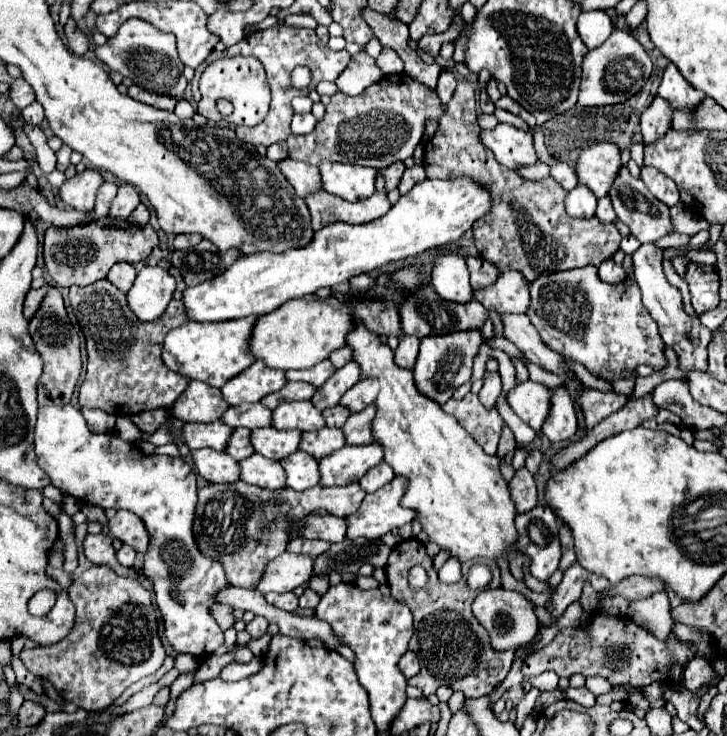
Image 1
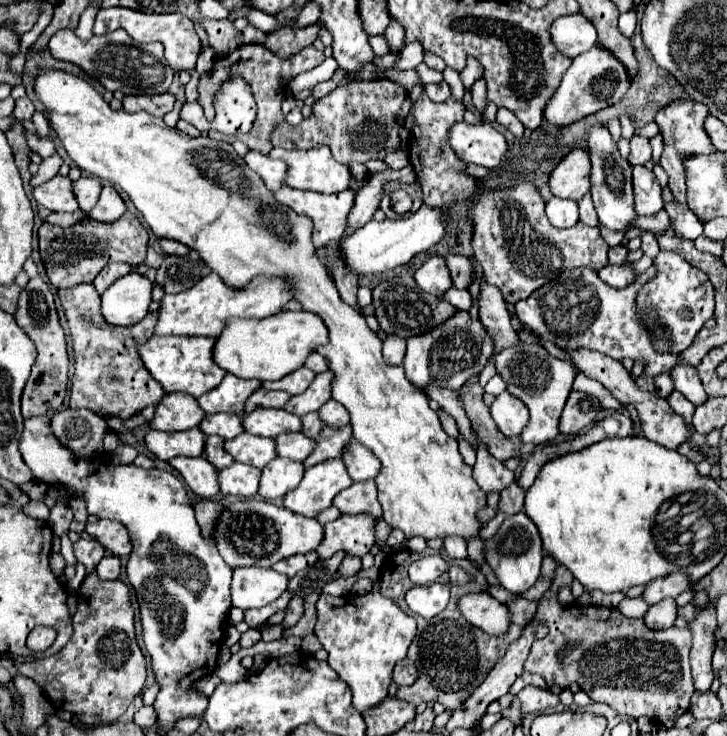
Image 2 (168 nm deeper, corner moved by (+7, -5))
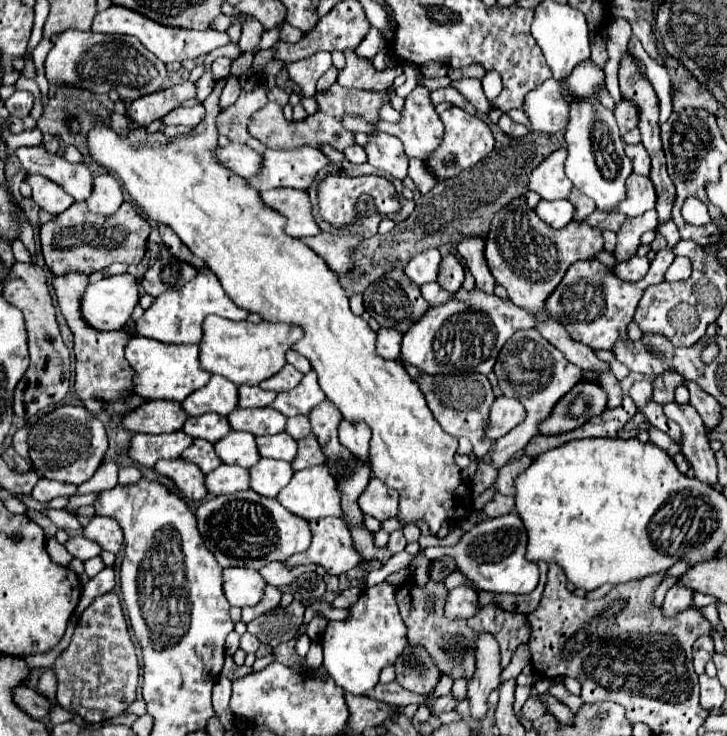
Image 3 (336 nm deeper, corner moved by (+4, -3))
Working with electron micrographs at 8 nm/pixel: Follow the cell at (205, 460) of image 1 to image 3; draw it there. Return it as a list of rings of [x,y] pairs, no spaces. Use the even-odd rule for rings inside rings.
[[[183,458],[159,460],[153,468],[157,474],[173,480],[185,498],[195,500],[195,502],[207,498],[205,474],[201,474],[201,470],[197,470],[197,466],[193,466],[191,462],[185,462]]]

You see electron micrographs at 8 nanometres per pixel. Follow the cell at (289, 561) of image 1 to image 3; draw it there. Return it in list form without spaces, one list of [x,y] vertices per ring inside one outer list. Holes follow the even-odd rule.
[[[223,568],[223,592],[231,606],[255,606],[261,600],[265,580],[249,568]]]

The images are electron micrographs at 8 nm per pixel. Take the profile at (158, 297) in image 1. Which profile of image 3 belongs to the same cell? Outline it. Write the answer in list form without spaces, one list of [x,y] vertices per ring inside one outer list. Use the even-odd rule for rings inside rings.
[[[131,274],[111,276],[85,288],[85,294],[81,296],[81,316],[95,330],[121,330],[131,318],[137,302],[135,278]]]

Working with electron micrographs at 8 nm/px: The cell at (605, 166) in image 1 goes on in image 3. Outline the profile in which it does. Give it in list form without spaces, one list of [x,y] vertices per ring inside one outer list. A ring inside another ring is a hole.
[[[565,148],[549,154],[549,158],[545,158],[537,168],[529,172],[527,188],[537,192],[543,200],[567,198],[573,184],[565,176],[563,162],[565,162]]]

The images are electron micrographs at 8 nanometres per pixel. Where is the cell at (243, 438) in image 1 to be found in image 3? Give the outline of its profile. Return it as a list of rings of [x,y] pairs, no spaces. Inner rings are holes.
[[[193,440],[193,444],[187,450],[183,450],[181,458],[197,464],[203,474],[215,470],[221,464],[221,460],[217,458],[217,454],[213,450],[213,444],[205,442],[205,440]]]

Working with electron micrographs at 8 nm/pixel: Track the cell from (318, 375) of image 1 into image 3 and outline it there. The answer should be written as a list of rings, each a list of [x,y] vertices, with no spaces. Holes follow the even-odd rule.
[[[285,364],[285,366],[275,374],[275,376],[271,376],[271,378],[263,380],[259,386],[261,386],[263,390],[285,392],[285,390],[295,388],[295,386],[301,382],[301,378],[303,378],[303,374],[301,374],[301,372],[297,372],[297,370],[295,370],[295,366]]]

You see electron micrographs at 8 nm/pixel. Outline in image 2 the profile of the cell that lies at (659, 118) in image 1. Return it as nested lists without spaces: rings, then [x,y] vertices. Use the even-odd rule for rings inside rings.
[[[634,136],[630,140],[630,156],[628,156],[628,162],[632,166],[636,166],[636,164],[646,164],[650,158],[652,158],[650,138],[646,138],[646,136]]]

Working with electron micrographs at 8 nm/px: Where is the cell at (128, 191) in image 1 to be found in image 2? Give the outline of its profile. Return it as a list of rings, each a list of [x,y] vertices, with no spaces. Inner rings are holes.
[[[104,184],[98,204],[94,206],[94,210],[90,210],[90,218],[98,222],[116,222],[122,216],[122,212],[126,212],[124,200],[110,184]]]

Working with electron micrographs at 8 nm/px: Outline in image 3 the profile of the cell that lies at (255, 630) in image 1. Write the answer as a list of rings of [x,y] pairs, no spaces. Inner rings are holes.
[[[245,632],[245,634],[241,636],[241,650],[243,650],[245,654],[255,654],[257,648],[259,648],[259,640],[257,640],[253,634]]]

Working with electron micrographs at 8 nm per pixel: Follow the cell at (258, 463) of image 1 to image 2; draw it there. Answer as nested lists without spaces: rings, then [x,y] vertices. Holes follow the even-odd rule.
[[[234,462],[232,466],[228,466],[220,472],[220,478],[218,478],[220,480],[220,492],[252,498],[258,494],[260,476],[262,476],[262,470],[258,470],[250,464]]]

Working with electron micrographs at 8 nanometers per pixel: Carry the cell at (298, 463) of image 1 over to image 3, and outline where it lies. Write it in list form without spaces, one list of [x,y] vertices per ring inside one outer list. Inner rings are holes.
[[[261,458],[255,466],[249,468],[249,478],[251,478],[249,488],[253,488],[261,496],[275,498],[275,494],[287,486],[291,476],[293,476],[293,470],[289,462]]]

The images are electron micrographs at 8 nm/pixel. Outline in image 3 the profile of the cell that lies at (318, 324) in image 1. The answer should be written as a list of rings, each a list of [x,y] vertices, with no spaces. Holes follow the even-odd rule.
[[[209,316],[203,320],[203,338],[199,342],[199,362],[209,374],[219,374],[237,386],[249,384],[255,386],[263,378],[269,378],[285,366],[285,350],[301,338],[301,328],[289,324],[251,324],[251,322],[233,322],[221,316]]]

